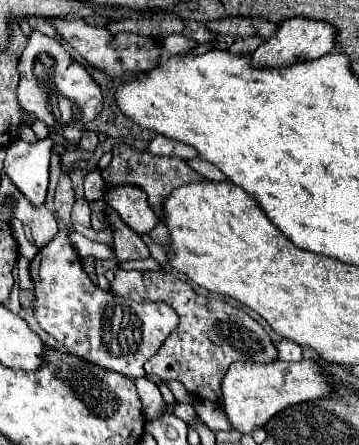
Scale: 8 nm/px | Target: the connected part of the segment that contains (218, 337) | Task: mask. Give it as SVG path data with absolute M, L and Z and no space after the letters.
M115 268L111 292L139 304L165 302L175 308L179 326L166 338L153 360L145 362L145 372L163 382L179 380L199 400L219 402L221 380L233 362L273 362L277 356L271 338L249 314L227 302L195 294L189 284L169 272L125 272Z

